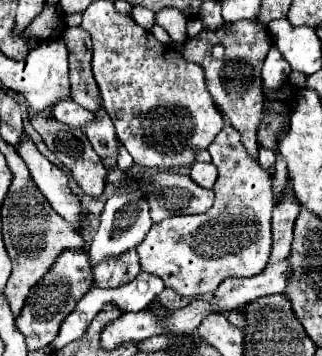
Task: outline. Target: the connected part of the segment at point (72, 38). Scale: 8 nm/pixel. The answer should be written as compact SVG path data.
M65 28L63 40L69 50L71 98L83 108L97 112L101 96L91 72L91 36L83 28Z

